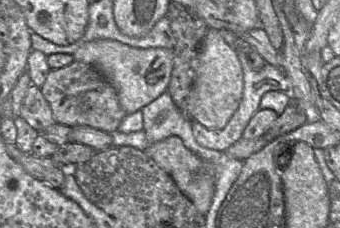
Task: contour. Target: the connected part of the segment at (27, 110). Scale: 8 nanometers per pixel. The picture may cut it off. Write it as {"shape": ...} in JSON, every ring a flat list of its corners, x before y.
{"shape":[[30,84,20,108,20,116,37,132,42,132,56,122,51,107,40,87]]}

